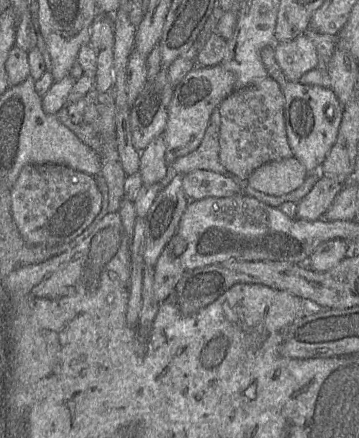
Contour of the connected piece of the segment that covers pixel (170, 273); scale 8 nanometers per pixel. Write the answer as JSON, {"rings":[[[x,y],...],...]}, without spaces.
{"rings":[[[168,244],[161,252],[153,271],[153,293],[159,304],[174,293],[175,286],[185,271],[179,256],[170,251]]]}

